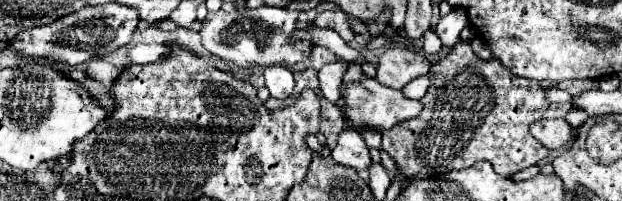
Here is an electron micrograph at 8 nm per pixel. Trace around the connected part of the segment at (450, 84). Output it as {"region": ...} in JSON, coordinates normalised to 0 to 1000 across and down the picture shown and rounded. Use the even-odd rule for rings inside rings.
{"region":[[[736,214],[723,274],[717,274],[707,313],[698,313],[691,343],[695,423],[688,433],[685,473],[675,493],[678,562],[662,602],[650,602],[614,662],[614,741],[637,801],[640,851],[659,891],[688,891],[707,881],[720,851],[752,841],[768,801],[788,801],[794,851],[807,881],[823,881],[826,861],[865,821],[871,791],[881,781],[881,741],[855,682],[852,622],[868,602],[875,552],[881,542],[884,502],[878,493],[878,453],[868,413],[830,383],[820,343],[810,343],[801,294],[772,303],[756,214]]]}

